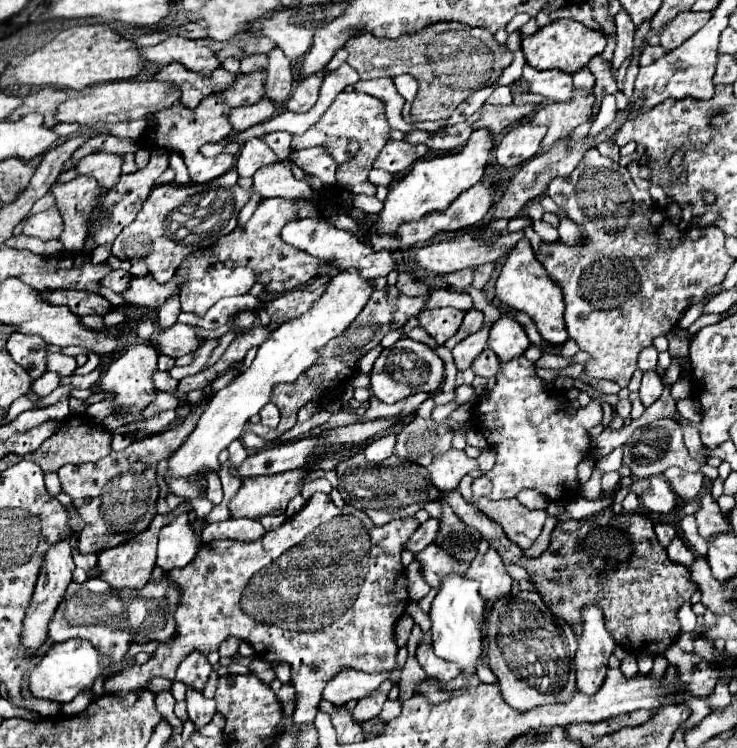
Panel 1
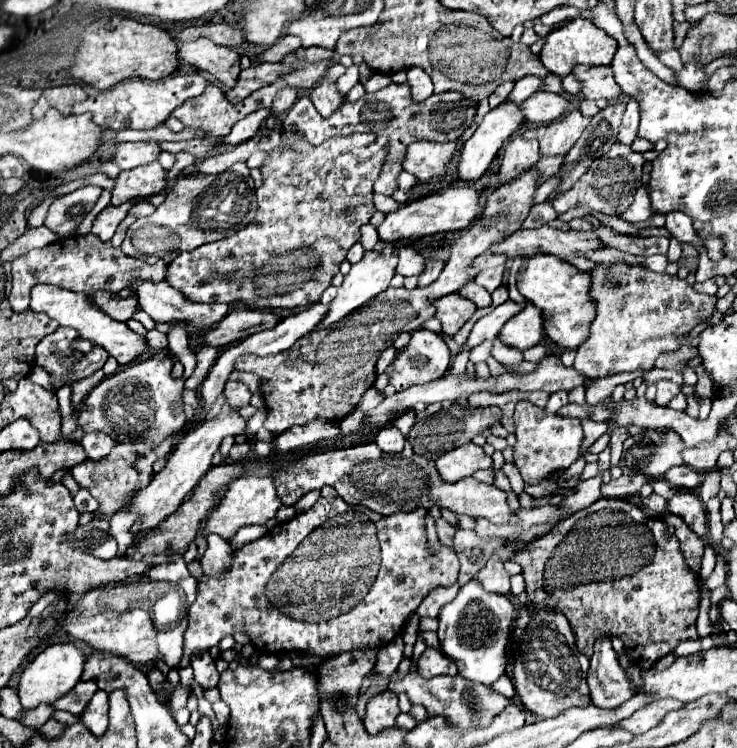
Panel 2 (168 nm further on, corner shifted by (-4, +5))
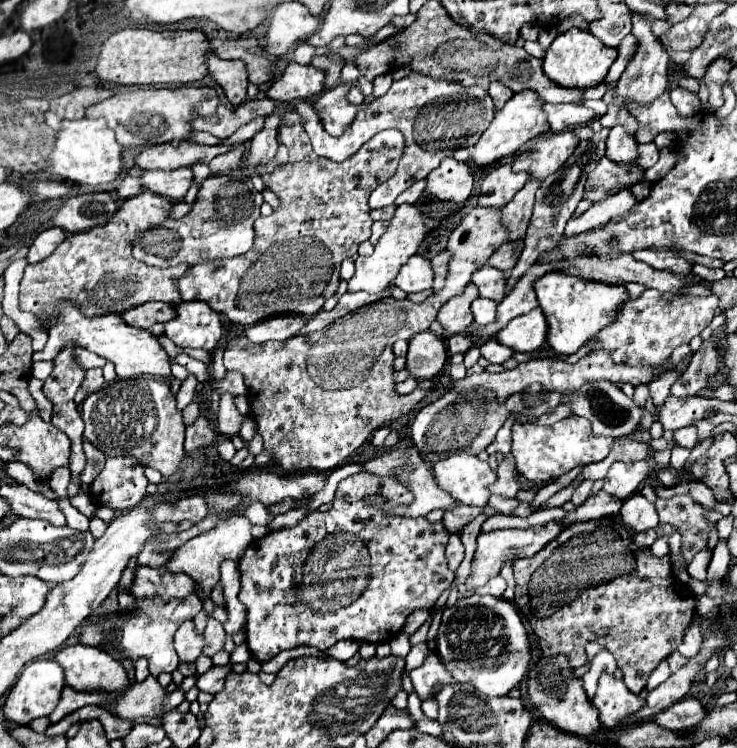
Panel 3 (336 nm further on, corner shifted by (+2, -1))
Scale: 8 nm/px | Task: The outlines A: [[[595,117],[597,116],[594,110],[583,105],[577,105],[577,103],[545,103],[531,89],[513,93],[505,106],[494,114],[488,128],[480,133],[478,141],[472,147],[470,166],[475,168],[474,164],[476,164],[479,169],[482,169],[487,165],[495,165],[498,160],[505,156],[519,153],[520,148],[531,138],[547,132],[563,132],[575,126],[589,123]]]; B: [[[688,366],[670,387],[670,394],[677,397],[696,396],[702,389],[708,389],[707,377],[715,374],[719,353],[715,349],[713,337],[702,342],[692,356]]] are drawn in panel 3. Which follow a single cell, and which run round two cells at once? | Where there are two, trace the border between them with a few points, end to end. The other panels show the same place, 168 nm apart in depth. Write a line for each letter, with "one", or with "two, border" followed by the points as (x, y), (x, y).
A: two, border (544, 102), (542, 104), (542, 111), (545, 114), (549, 131)
B: one

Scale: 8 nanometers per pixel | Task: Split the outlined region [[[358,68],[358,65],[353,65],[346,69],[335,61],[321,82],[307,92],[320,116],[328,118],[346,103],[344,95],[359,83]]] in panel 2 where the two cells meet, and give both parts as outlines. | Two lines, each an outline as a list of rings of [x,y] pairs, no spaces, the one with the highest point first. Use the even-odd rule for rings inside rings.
[[[335,61],[325,72],[321,82],[312,91],[307,92],[316,111],[323,118],[332,116],[347,101],[344,95],[337,91],[337,80],[343,76],[346,70],[342,64]]]
[[[353,65],[345,71],[340,79],[337,80],[337,91],[340,91],[341,95],[348,94],[353,86],[356,86],[356,84],[359,83],[358,68],[358,65]]]

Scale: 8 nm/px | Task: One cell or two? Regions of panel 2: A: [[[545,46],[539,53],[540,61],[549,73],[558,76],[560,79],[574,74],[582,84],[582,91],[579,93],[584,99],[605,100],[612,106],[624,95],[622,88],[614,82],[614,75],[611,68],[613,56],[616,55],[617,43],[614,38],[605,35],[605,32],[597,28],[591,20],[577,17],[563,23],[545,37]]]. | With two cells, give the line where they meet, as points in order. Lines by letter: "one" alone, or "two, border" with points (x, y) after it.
A: two, border (610, 67), (577, 64), (571, 70), (571, 73)

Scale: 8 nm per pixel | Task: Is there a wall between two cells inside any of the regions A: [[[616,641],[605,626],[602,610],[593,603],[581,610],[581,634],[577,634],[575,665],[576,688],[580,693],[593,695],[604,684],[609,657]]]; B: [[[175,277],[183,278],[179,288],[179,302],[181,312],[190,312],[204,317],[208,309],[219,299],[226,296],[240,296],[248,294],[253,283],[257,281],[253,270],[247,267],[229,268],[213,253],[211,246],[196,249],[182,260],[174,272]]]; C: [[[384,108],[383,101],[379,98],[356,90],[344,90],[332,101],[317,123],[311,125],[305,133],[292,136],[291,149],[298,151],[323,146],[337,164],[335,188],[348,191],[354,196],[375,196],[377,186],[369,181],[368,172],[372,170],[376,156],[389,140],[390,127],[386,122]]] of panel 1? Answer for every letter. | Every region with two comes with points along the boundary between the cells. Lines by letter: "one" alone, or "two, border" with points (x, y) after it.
A: one
B: one
C: two, border (323, 145), (331, 137), (344, 136), (356, 142), (358, 148), (354, 154), (337, 164)

